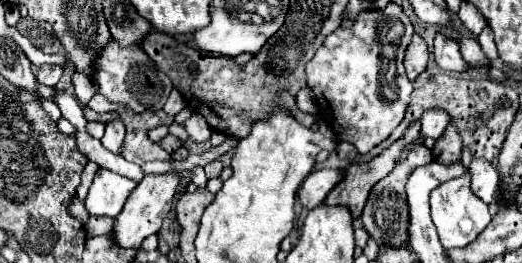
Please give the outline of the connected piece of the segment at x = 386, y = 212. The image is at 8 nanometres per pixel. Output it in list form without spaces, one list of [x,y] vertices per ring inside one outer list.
[[[417,143],[409,149],[407,159],[399,161],[397,167],[383,181],[379,181],[379,185],[375,185],[375,189],[371,189],[371,197],[367,199],[367,205],[365,205],[363,215],[361,215],[361,225],[377,245],[387,245],[387,247],[409,245],[409,231],[407,231],[409,205],[407,205],[405,183],[407,183],[409,175],[413,173],[413,169],[427,165],[431,161],[433,161],[433,151],[429,147],[425,147],[425,143]]]

